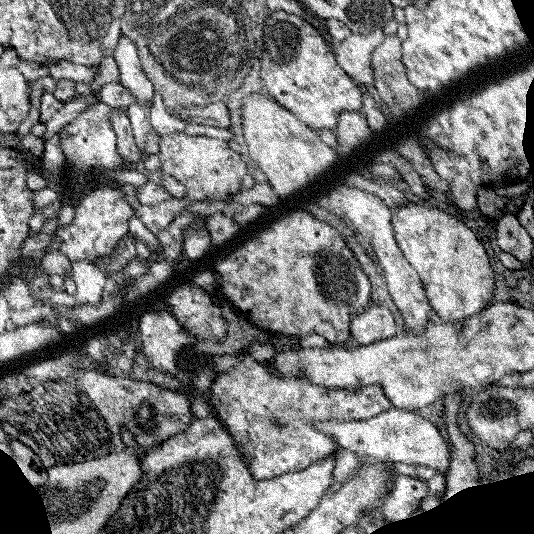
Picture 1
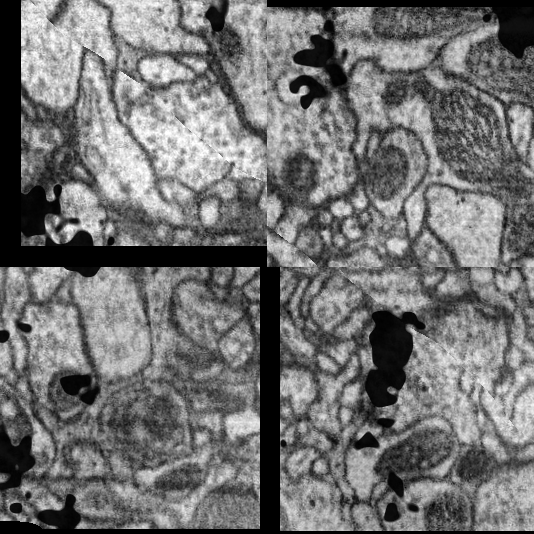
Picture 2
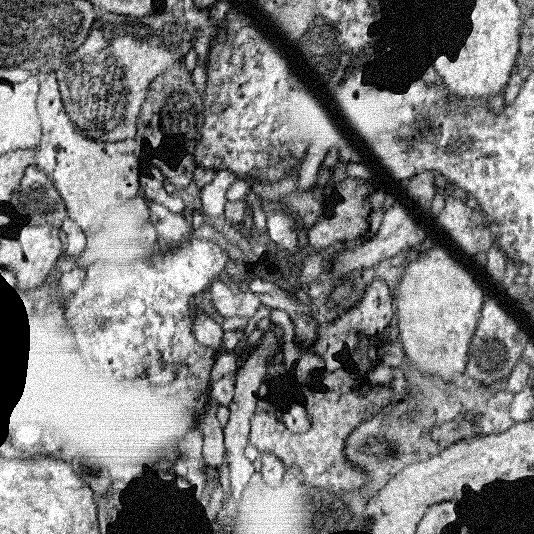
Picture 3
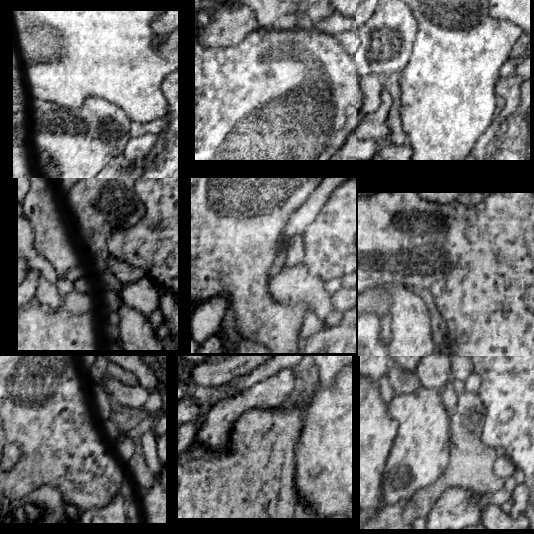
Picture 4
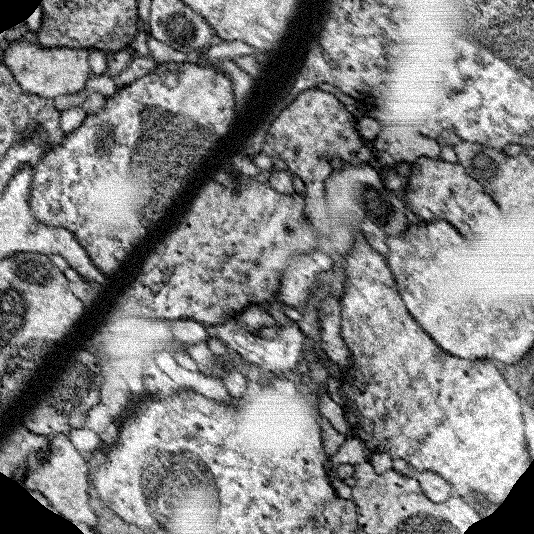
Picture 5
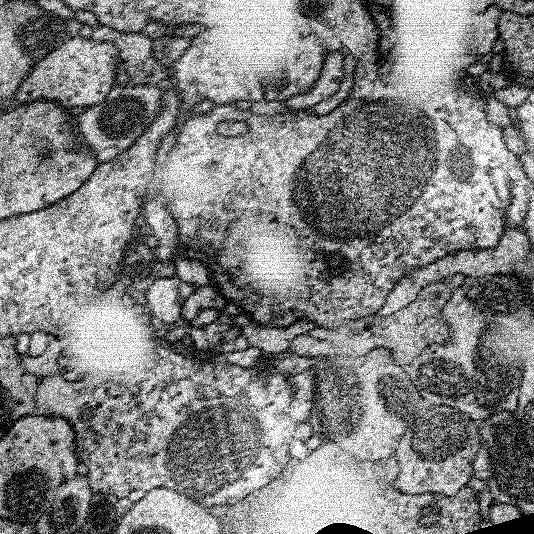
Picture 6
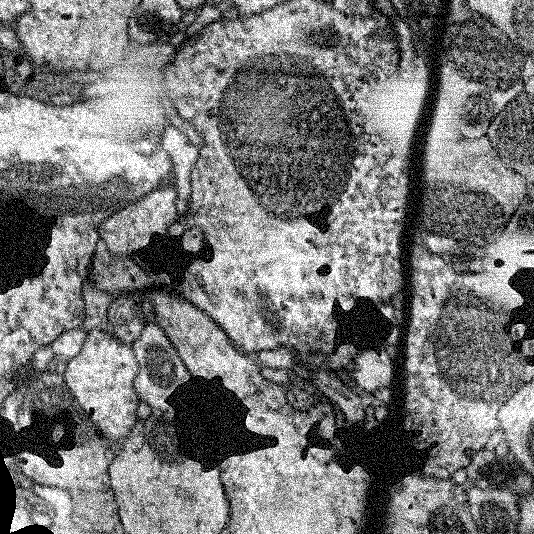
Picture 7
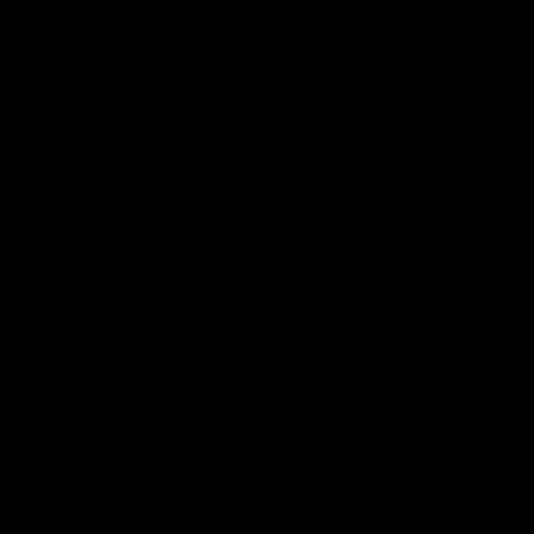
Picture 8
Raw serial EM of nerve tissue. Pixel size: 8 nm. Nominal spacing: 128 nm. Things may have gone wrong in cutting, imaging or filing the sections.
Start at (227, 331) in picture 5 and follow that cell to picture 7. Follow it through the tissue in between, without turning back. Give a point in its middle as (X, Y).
(372, 369)

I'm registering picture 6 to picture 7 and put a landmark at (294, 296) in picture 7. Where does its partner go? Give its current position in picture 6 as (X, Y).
(214, 228)

